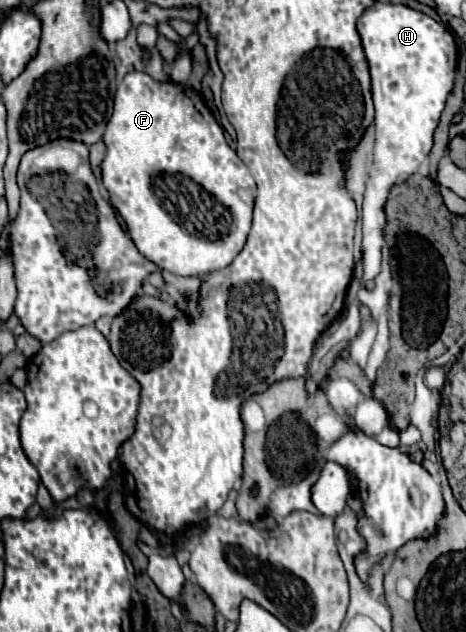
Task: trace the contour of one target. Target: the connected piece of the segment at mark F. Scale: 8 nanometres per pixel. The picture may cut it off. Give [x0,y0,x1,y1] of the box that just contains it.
[101,73,255,277]

